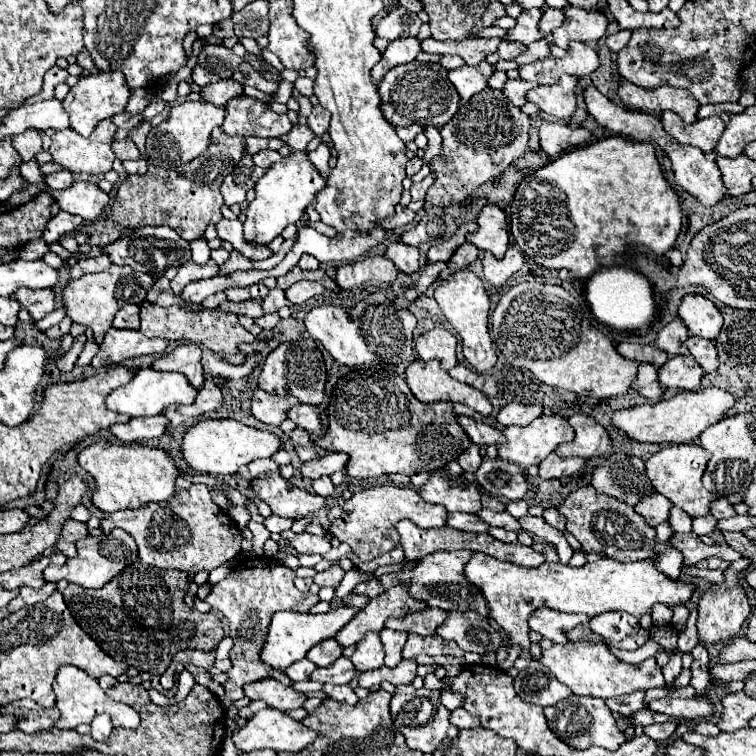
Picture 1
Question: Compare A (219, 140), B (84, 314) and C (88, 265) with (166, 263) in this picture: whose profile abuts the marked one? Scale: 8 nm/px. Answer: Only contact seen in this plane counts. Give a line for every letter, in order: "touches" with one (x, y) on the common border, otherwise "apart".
A: touches (168, 227)
B: touches (134, 269)
C: touches (107, 256)

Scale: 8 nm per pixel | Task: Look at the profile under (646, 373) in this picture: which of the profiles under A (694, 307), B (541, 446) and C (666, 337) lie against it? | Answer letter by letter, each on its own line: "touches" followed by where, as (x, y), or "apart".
A: apart
B: apart
C: apart

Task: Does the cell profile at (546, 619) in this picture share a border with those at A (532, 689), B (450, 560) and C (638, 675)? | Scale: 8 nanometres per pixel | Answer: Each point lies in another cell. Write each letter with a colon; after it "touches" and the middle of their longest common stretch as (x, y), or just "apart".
A: apart
B: apart
C: touches (561, 643)

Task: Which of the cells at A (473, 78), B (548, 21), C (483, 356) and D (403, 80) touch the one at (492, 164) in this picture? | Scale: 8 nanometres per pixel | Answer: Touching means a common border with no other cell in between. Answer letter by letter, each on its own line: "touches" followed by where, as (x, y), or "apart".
A: touches (470, 98)
B: apart
C: apart
D: touches (453, 115)

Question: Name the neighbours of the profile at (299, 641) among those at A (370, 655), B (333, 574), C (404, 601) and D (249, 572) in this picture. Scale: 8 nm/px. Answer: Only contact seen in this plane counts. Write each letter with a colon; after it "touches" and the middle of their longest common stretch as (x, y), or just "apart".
A: apart
B: apart
C: touches (346, 624)
D: touches (266, 634)

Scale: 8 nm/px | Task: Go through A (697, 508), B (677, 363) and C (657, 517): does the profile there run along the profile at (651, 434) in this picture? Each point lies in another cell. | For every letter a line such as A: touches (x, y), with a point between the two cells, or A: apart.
A: touches (680, 444)
B: touches (691, 390)
C: apart

